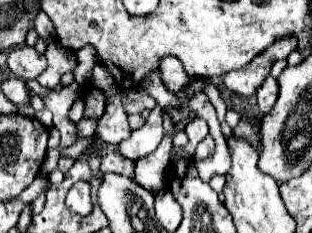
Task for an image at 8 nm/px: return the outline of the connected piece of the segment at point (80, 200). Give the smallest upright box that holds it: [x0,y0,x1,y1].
[65,181,93,216]

